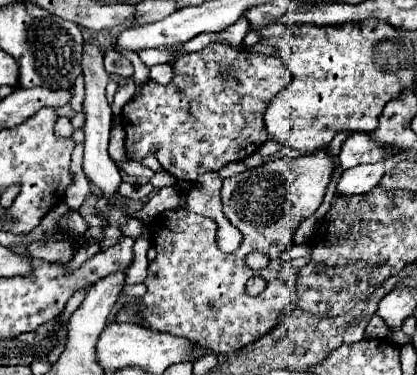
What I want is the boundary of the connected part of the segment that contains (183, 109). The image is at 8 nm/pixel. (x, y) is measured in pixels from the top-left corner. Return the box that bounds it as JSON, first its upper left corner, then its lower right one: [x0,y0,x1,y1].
[122,43,292,181]

